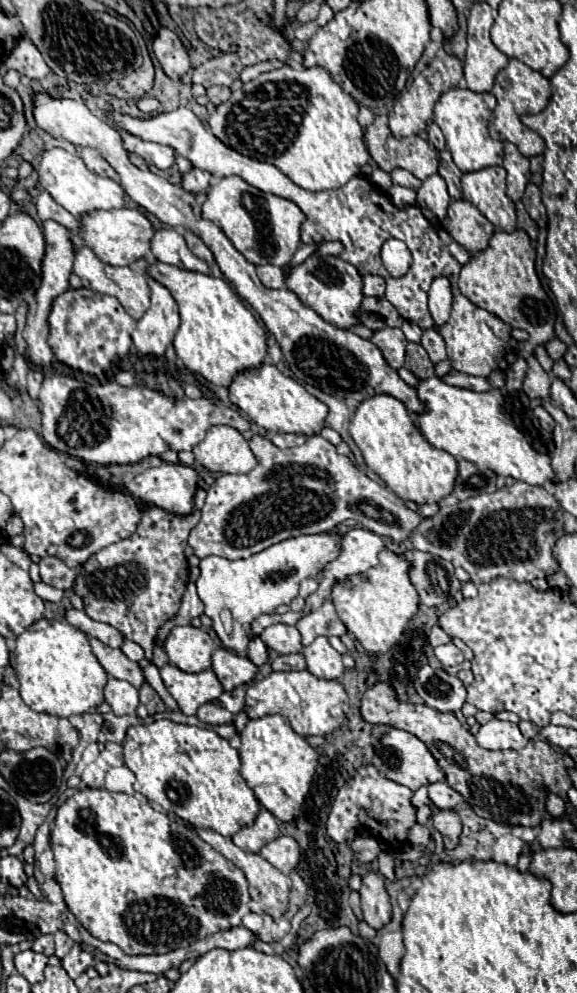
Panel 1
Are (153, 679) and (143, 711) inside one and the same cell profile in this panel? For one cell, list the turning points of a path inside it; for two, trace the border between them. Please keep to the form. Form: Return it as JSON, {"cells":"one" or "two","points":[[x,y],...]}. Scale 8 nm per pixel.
{"cells":"two","points":[[146,684],[149,684],[159,694],[159,697],[161,697],[161,699],[165,702],[167,709]]}

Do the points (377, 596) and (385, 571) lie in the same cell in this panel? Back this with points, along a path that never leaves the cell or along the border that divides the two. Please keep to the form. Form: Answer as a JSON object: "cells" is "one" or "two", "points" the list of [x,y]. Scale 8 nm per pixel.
{"cells":"one","points":[[377,584]]}

